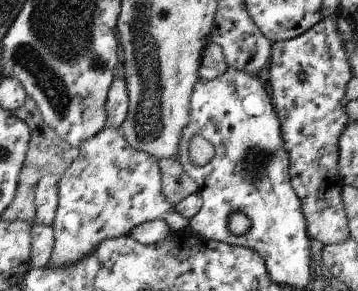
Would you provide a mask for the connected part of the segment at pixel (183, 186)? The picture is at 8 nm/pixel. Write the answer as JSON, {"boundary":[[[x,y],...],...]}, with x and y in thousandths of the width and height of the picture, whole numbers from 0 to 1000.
{"boundary":[[[444,543],[441,560],[455,615],[450,632],[461,691],[472,691],[478,701],[500,698],[528,670],[553,660],[556,636],[522,601],[494,543]]]}

